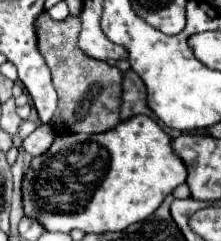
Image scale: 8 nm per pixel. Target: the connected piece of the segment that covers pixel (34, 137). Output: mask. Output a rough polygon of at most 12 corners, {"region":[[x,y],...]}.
{"region":[[40,124],[22,140],[28,154],[38,156],[50,148],[56,132]]}

